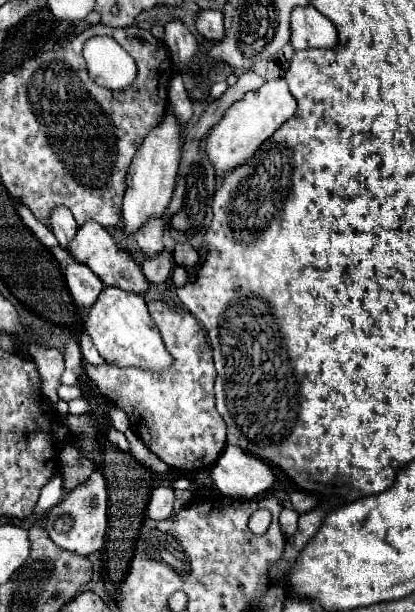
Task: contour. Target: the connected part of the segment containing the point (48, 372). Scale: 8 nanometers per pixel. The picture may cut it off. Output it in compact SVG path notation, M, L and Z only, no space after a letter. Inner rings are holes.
M26 343L24 345L30 357L36 361L36 367L42 377L42 393L50 403L58 403L58 387L60 377L64 373L64 357L58 349L40 345L40 343Z

